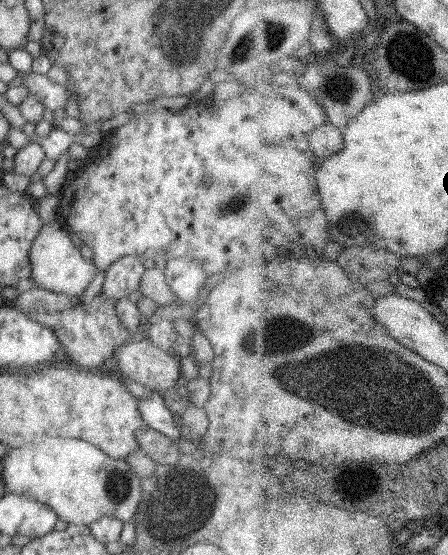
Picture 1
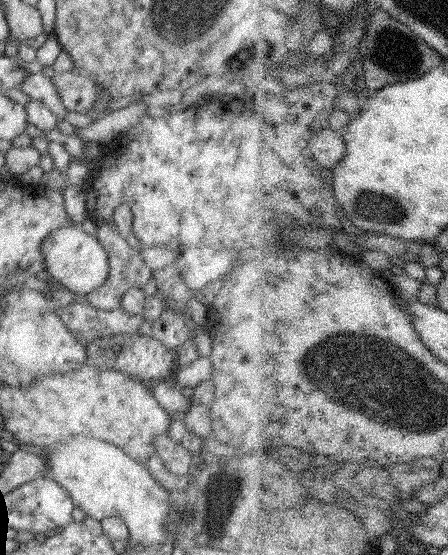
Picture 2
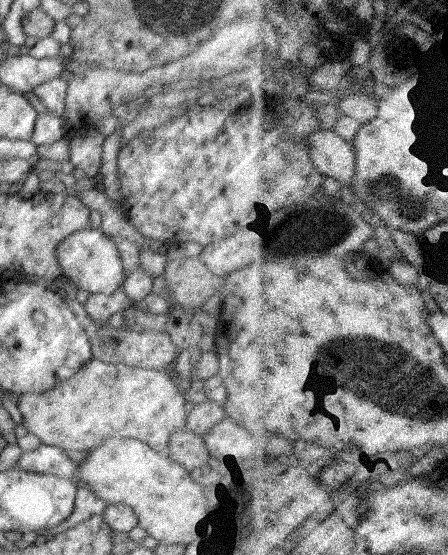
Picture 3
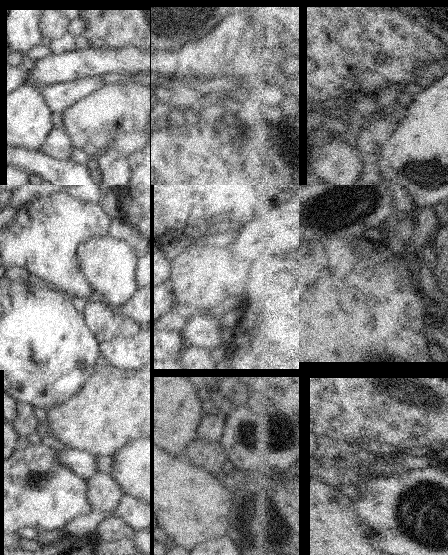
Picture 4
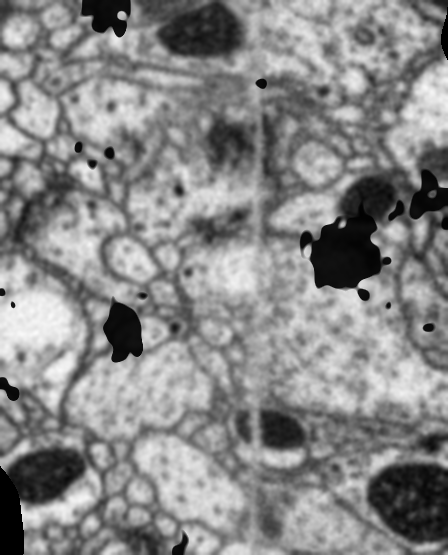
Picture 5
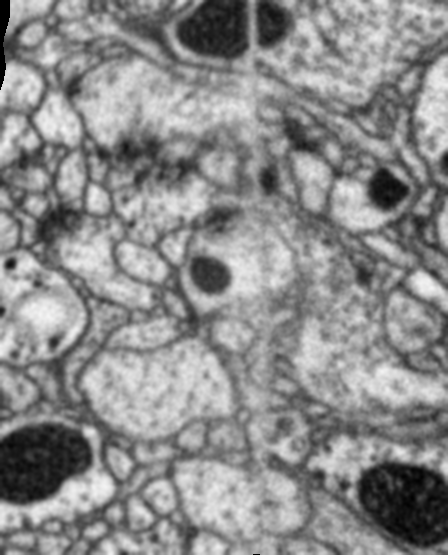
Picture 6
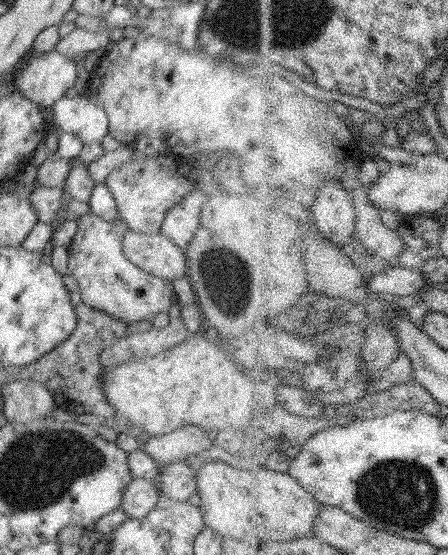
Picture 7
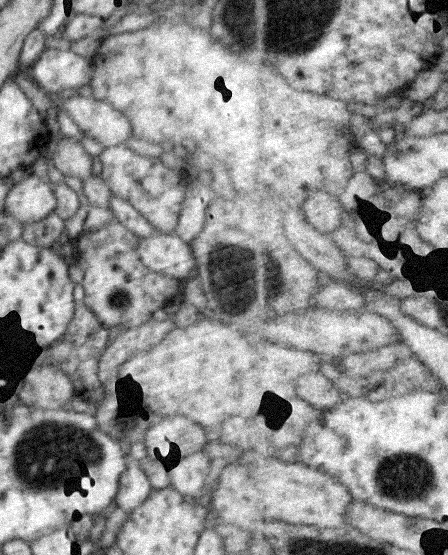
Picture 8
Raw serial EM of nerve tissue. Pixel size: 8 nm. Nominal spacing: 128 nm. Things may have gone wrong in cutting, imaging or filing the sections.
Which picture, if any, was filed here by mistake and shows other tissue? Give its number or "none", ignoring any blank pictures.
none

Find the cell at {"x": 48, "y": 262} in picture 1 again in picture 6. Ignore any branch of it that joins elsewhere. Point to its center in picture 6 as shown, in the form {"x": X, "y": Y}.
{"x": 144, "y": 263}

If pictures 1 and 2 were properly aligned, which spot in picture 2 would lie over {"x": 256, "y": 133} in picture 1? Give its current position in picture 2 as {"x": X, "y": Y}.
{"x": 255, "y": 134}

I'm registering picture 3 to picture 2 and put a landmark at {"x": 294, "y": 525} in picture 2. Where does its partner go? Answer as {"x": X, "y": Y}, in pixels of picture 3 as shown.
{"x": 294, "y": 526}

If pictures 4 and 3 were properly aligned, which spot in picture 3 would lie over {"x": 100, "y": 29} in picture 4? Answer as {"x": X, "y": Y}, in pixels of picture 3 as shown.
{"x": 94, "y": 22}

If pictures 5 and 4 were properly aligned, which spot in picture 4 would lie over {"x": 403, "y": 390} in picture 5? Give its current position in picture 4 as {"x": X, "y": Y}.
{"x": 406, "y": 399}

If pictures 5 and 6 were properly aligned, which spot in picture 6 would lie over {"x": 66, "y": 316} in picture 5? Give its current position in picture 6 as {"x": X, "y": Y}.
{"x": 70, "y": 310}

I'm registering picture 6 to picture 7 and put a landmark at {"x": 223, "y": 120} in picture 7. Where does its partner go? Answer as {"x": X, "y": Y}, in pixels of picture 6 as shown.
{"x": 217, "y": 125}

